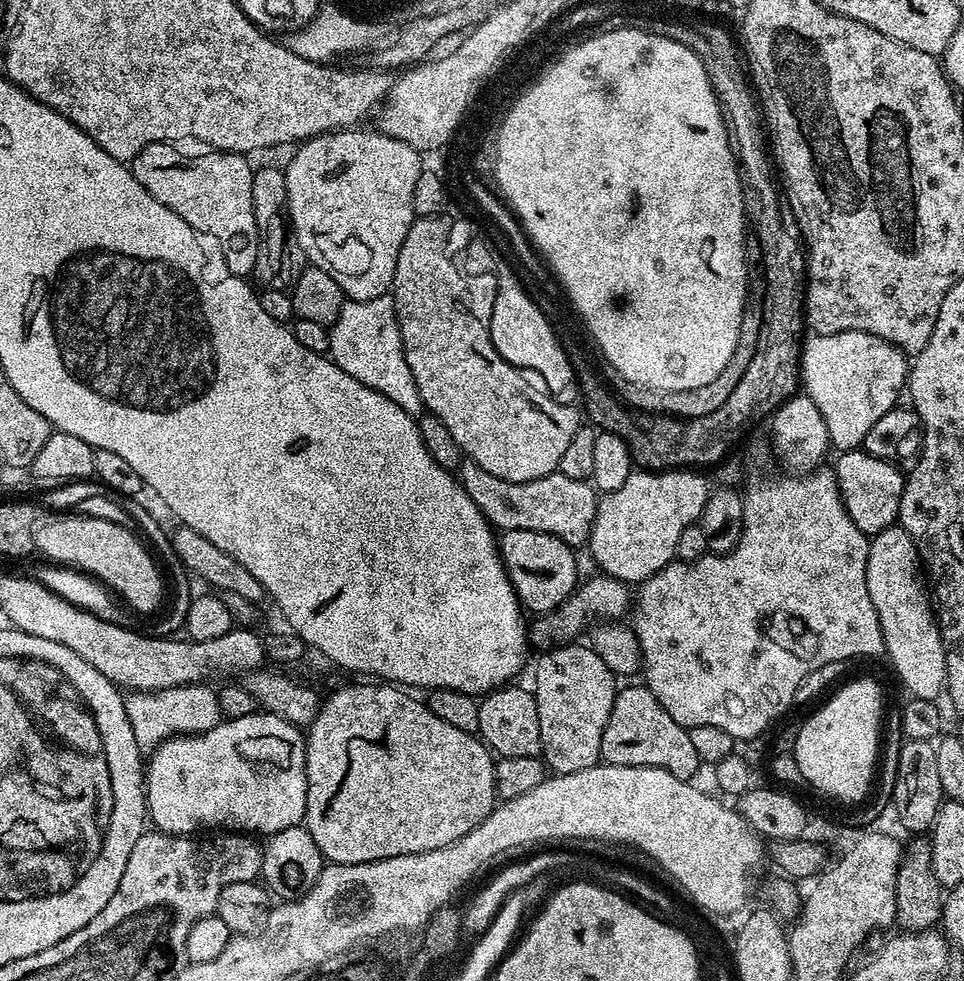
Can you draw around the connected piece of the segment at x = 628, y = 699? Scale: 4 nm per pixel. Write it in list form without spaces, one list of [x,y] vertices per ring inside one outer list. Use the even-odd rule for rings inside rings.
[[[647,686],[621,687],[614,698],[614,710],[610,710],[610,722],[602,730],[600,760],[618,766],[646,766],[661,768],[674,774],[679,780],[691,781],[692,775],[702,768],[698,753],[690,742],[688,729],[683,728],[650,694]]]

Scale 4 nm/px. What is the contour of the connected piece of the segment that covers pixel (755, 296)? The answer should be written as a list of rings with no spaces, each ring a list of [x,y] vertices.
[[[755,238],[749,239],[746,244],[748,258],[748,297],[742,310],[742,326],[738,330],[738,346],[734,346],[734,354],[730,354],[730,362],[726,362],[726,370],[721,370],[714,382],[706,382],[706,386],[698,386],[694,390],[678,390],[676,393],[653,392],[645,388],[635,388],[631,382],[623,385],[625,396],[631,397],[633,404],[640,407],[665,408],[667,411],[684,412],[692,420],[706,414],[714,414],[726,398],[730,398],[734,386],[742,382],[742,374],[750,366],[754,359],[754,350],[758,350],[758,334],[762,326],[762,310],[764,309],[764,277],[761,272],[762,261],[760,259],[760,243]]]

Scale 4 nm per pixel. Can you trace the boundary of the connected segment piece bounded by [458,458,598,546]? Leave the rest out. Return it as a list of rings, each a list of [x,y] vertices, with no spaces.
[[[467,458],[461,459],[458,479],[493,529],[538,530],[542,534],[554,534],[573,546],[587,545],[598,503],[598,493],[589,481],[566,478],[566,474],[557,470],[530,482],[506,482]]]

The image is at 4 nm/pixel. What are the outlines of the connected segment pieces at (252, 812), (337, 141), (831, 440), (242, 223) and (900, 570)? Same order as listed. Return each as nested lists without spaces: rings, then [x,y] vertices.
[[[257,710],[245,717],[224,718],[205,732],[176,735],[166,740],[155,747],[146,764],[146,812],[151,823],[153,820],[159,831],[170,836],[208,834],[211,828],[220,828],[216,830],[228,834],[255,834],[260,838],[303,825],[308,785],[305,739],[305,733],[297,725],[286,722],[286,718]]]
[[[341,130],[339,132],[326,132],[323,136],[313,136],[311,140],[305,140],[295,149],[288,168],[283,169],[286,178],[286,194],[288,195],[288,216],[292,220],[292,232],[298,238],[298,242],[304,251],[304,259],[311,267],[318,270],[326,270],[334,282],[343,290],[348,300],[369,300],[379,296],[389,295],[394,278],[394,266],[398,266],[398,250],[402,250],[402,242],[406,242],[406,234],[410,230],[412,221],[417,219],[414,210],[414,186],[418,183],[422,171],[420,159],[421,153],[414,146],[407,145],[398,138],[388,137],[379,130],[372,132],[360,132],[364,130]]]
[[[812,334],[805,339],[800,354],[802,392],[818,406],[818,414],[826,422],[828,443],[837,453],[857,451],[874,422],[897,407],[896,399],[905,391],[909,367],[905,353],[874,334]]]
[[[171,143],[151,144],[142,149],[130,162],[134,178],[142,182],[142,186],[155,200],[162,202],[182,222],[196,231],[201,237],[213,236],[220,243],[224,251],[224,260],[228,263],[227,271],[233,276],[248,278],[256,271],[256,259],[260,249],[260,235],[254,218],[254,206],[252,205],[252,174],[253,165],[248,165],[243,155],[239,152],[217,152],[215,150],[205,151],[205,156],[183,156],[179,147]]]
[[[893,526],[869,539],[866,558],[866,590],[870,590],[870,602],[874,602],[874,610],[878,612],[878,622],[882,626],[884,639],[884,652],[889,662],[896,667],[896,672],[900,675],[905,690],[908,691],[907,695],[917,700],[936,700],[939,692],[941,695],[945,691],[948,679],[946,654],[940,637],[940,626],[934,615],[934,604],[926,587],[920,552],[916,549],[914,538],[910,538],[905,528]]]

